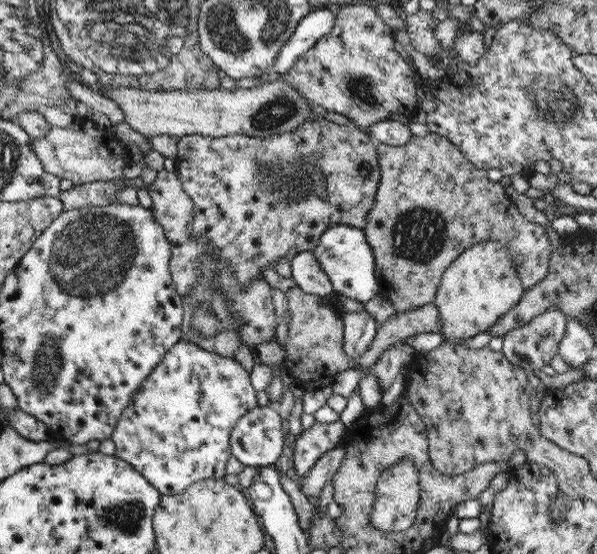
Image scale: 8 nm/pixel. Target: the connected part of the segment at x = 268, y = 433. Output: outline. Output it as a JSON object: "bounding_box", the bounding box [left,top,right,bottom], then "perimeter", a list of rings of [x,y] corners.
{"bounding_box":[230,405,286,467],"perimeter":[[[270,405],[259,406],[248,411],[230,431],[230,450],[245,466],[262,467],[277,465],[277,460],[282,452],[286,430],[282,426],[282,417]]]}

